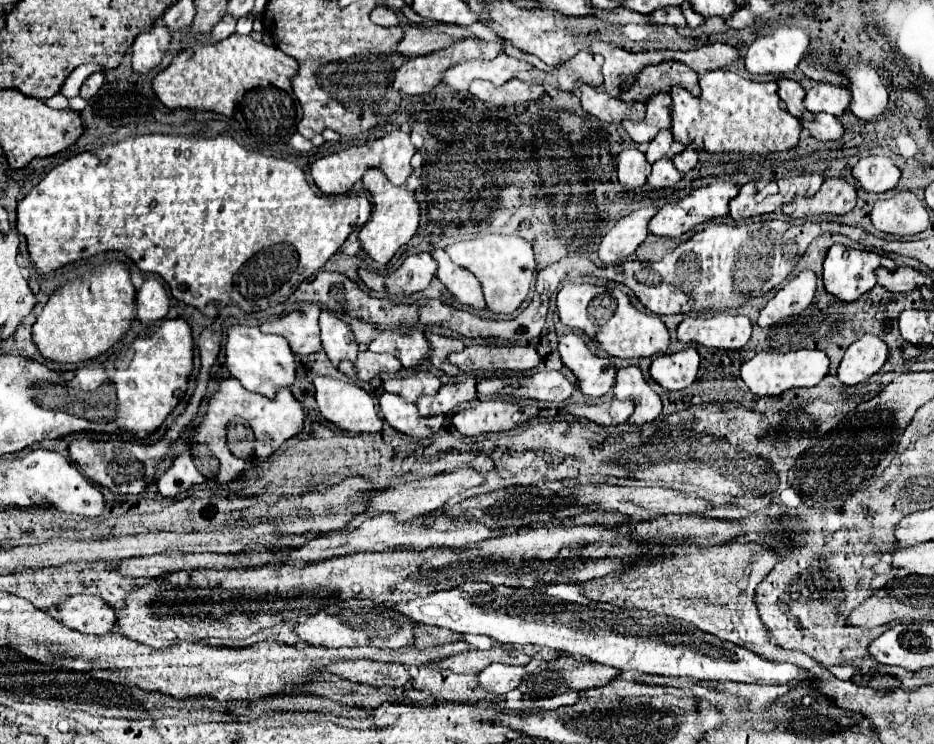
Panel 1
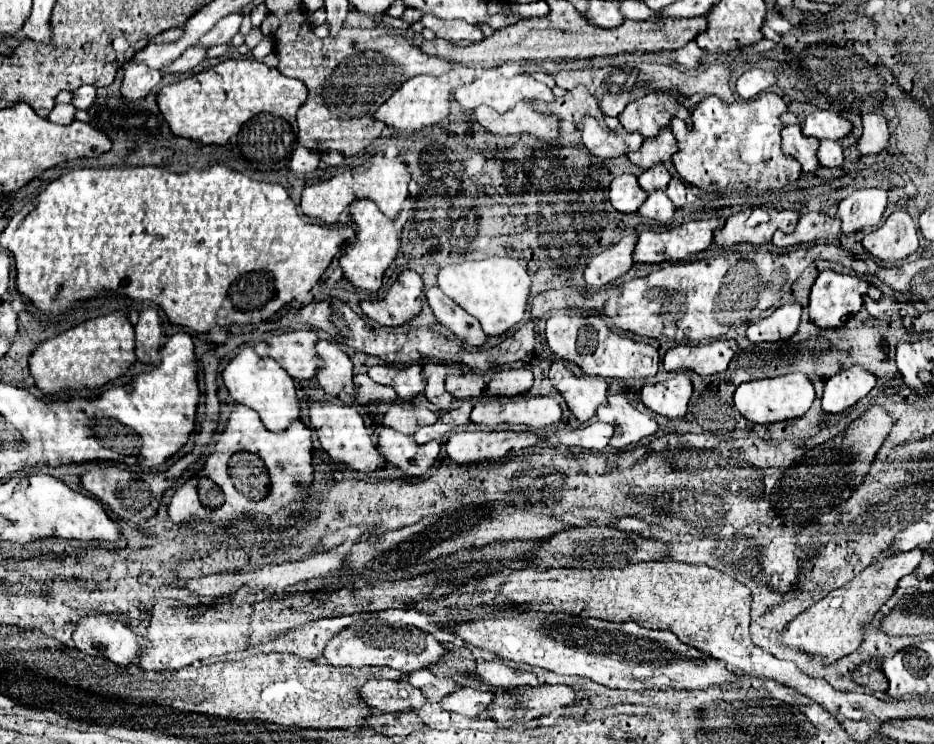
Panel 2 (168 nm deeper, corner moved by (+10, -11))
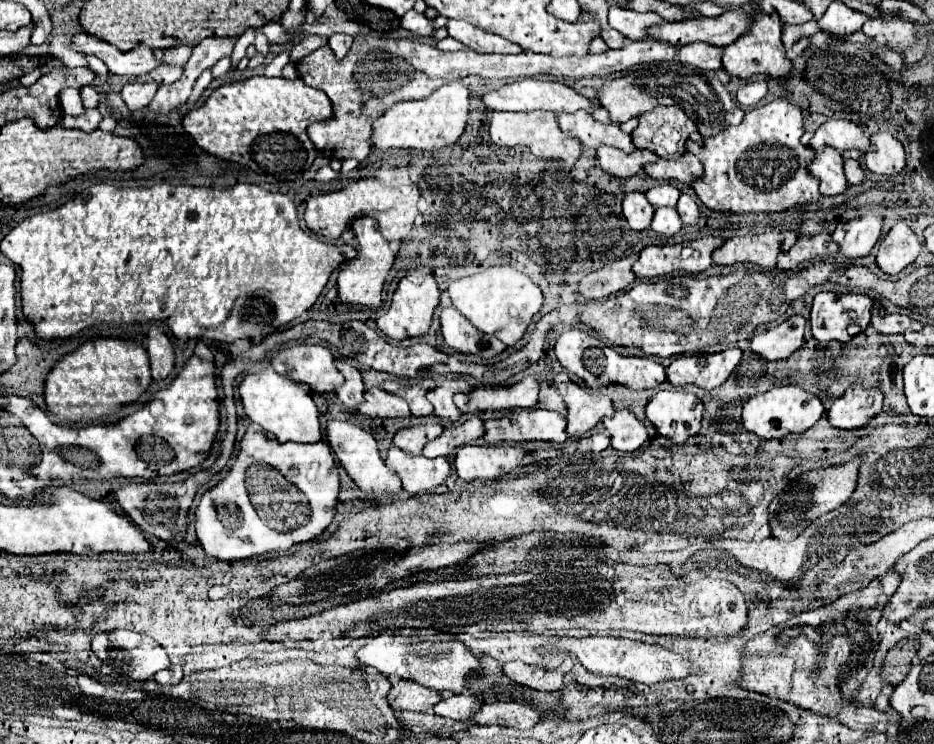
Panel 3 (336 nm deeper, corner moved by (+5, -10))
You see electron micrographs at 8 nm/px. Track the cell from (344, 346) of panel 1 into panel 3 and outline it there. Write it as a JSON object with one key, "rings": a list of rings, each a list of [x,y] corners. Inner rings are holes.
{"rings":[[[335,358],[337,370],[343,374],[345,384],[337,388],[337,398],[343,402],[347,410],[357,410],[359,404],[363,404],[363,394],[365,394],[365,384],[361,378],[361,372],[353,368],[345,358]]]}

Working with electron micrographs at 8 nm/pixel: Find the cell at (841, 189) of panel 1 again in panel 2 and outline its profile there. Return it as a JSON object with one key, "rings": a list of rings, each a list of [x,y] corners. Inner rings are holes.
{"rings":[[[804,213],[800,215],[800,221],[794,229],[794,233],[786,235],[778,229],[778,233],[774,233],[772,243],[778,247],[788,247],[788,245],[796,245],[796,243],[810,243],[810,241],[832,241],[836,239],[840,233],[840,225],[838,225],[838,217],[830,217],[826,213]]]}

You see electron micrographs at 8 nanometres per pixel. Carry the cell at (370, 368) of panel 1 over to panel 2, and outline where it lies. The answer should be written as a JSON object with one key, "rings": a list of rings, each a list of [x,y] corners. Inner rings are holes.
{"rings":[[[354,375],[354,395],[356,403],[370,403],[370,401],[396,401],[398,395],[390,385],[380,385],[372,381],[368,375]]]}

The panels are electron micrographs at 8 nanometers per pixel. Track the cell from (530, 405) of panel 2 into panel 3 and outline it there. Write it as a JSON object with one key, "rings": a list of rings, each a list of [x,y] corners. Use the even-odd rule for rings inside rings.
{"rings":[[[513,410],[505,418],[485,422],[485,442],[557,442],[563,444],[569,436],[565,432],[565,418],[549,410]]]}

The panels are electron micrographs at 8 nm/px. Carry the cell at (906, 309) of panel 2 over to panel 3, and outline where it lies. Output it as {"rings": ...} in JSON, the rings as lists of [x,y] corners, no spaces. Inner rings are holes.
{"rings":[[[873,308],[871,326],[879,334],[905,334],[909,330],[911,322],[913,320],[909,316],[901,316],[901,314],[885,314],[885,316],[881,316],[881,310]]]}

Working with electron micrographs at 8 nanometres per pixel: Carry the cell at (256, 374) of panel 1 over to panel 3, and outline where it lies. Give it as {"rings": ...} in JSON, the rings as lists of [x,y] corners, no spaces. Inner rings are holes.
{"rings":[[[273,368],[245,376],[245,380],[239,384],[239,392],[247,418],[255,424],[261,424],[261,428],[271,432],[281,444],[285,442],[315,444],[323,438],[319,412],[311,394],[301,384],[291,382],[289,378],[277,374]]]}

